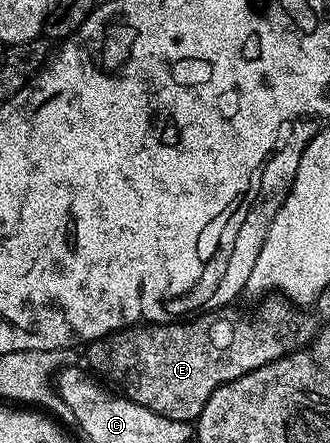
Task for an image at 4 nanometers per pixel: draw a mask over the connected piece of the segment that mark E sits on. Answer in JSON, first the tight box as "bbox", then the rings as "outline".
{"bbox":[86,297,308,423],"outline":[[[267,297],[260,303],[263,304],[256,309],[252,319],[224,313],[199,313],[186,321],[147,321],[142,325],[124,327],[121,331],[114,331],[111,335],[104,335],[86,344],[86,366],[96,376],[104,375],[108,384],[116,383],[119,386],[116,388],[128,399],[137,401],[137,405],[145,405],[153,409],[153,413],[161,413],[161,417],[191,423],[199,418],[201,409],[205,409],[205,401],[209,401],[211,394],[221,385],[232,383],[253,369],[261,369],[261,365],[284,359],[292,351],[307,346],[308,336],[291,335],[293,307],[288,300]]]}

